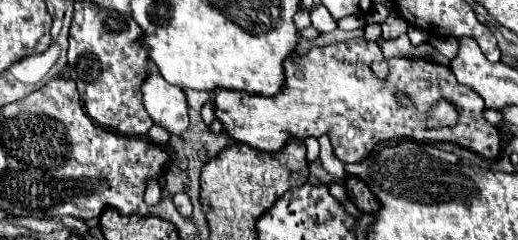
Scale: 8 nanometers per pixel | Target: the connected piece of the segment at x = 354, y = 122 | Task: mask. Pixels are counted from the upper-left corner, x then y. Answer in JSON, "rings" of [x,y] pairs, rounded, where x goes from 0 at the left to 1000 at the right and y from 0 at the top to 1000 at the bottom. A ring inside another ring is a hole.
{"rings":[[[705,163],[604,196],[597,229],[550,246],[554,354],[539,396],[508,404],[427,371],[415,379],[415,479],[427,496],[442,571],[515,638],[542,629],[554,579],[585,588],[593,571],[620,571],[631,554],[647,646],[662,679],[697,671],[728,596],[747,579],[797,579],[801,596],[871,588],[913,621],[940,663],[956,663],[963,646],[967,554],[936,504],[932,413],[909,363],[890,363],[867,279],[817,246],[751,246],[755,304],[743,338],[732,338],[716,304],[712,263],[736,246],[736,196]],[[766,388],[786,396],[797,429],[770,429]],[[847,404],[878,413],[886,446],[882,529],[820,538],[824,454]]]}

